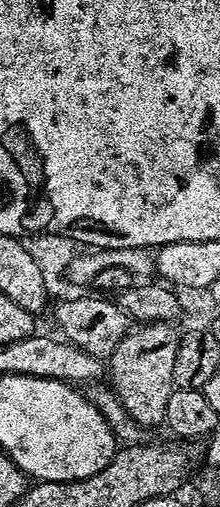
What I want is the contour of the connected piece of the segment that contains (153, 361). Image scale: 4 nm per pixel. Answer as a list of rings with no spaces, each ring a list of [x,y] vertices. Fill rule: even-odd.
[[[153,322],[141,325],[125,334],[122,341],[116,345],[112,354],[108,356],[108,376],[112,386],[116,390],[115,397],[118,397],[127,411],[137,423],[145,428],[151,428],[157,424],[161,425],[166,412],[166,403],[172,391],[174,360],[177,359],[177,348],[179,346],[179,331],[167,322]]]

